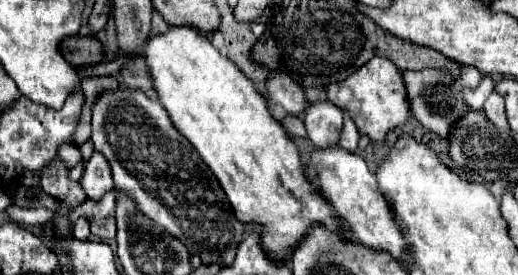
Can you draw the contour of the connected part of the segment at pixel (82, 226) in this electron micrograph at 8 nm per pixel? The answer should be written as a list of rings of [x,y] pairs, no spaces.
[[[82,216],[82,218],[78,218],[76,224],[74,224],[74,238],[76,238],[76,240],[86,240],[88,236],[90,236],[90,222]]]

